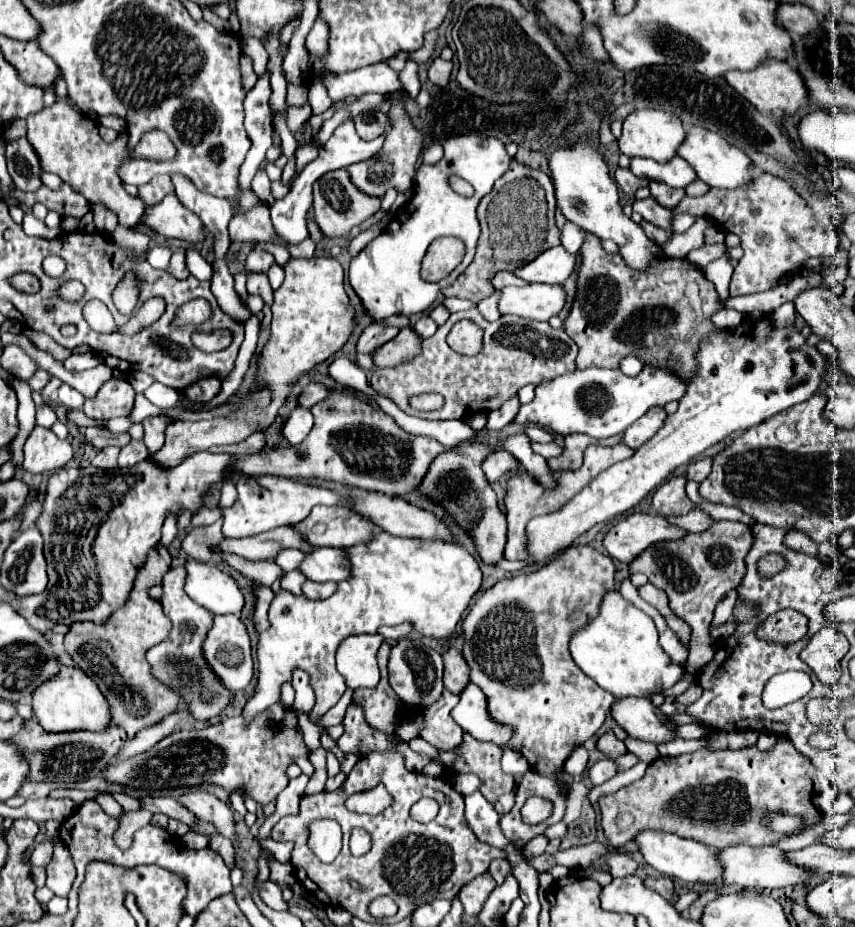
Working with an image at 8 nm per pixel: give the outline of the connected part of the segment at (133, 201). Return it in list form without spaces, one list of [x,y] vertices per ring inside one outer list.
[[[57,100],[53,106],[31,114],[27,118],[27,140],[33,144],[33,150],[39,156],[43,172],[57,174],[61,180],[77,188],[77,192],[81,192],[89,202],[101,202],[109,210],[117,212],[119,224],[125,228],[133,228],[145,210],[141,200],[129,196],[121,188],[121,180],[117,176],[119,162],[125,156],[157,158],[157,160],[167,160],[175,156],[175,148],[163,132],[145,134],[133,152],[123,150],[127,142],[123,134],[113,144],[105,144],[99,136],[99,124],[91,116],[75,110],[67,100]]]

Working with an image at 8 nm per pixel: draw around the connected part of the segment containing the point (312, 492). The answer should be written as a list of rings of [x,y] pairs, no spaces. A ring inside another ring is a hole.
[[[241,476],[237,480],[239,496],[237,496],[235,504],[229,508],[221,508],[223,534],[227,538],[245,538],[245,536],[267,532],[267,530],[277,528],[277,526],[297,524],[297,522],[305,520],[305,516],[309,516],[309,512],[315,504],[325,504],[325,506],[337,506],[339,504],[339,496],[335,496],[331,490],[297,484],[289,478],[271,478],[271,480],[273,480],[273,490],[259,484],[257,478]]]

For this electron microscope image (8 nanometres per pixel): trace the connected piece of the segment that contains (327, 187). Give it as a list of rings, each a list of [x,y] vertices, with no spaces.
[[[333,170],[321,176],[317,184],[313,184],[313,220],[319,226],[319,230],[325,236],[343,236],[347,234],[353,226],[365,222],[369,216],[373,216],[379,210],[381,200],[373,200],[371,196],[365,196],[363,192],[357,192],[353,188],[347,170]]]

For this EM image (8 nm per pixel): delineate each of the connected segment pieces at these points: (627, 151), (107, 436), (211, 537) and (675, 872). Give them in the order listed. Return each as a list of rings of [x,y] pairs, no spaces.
[[[643,108],[643,110],[631,112],[623,120],[623,132],[617,144],[619,144],[619,150],[629,158],[653,158],[659,162],[667,162],[669,158],[677,154],[681,138],[685,138],[685,130],[677,116],[673,116],[671,112],[663,112],[663,110]]]
[[[89,426],[89,428],[81,428],[81,434],[97,448],[105,448],[111,444],[111,438],[113,434],[107,432],[107,430],[101,430],[101,428],[95,428],[95,426]]]
[[[217,520],[215,524],[209,526],[195,526],[187,538],[183,540],[181,548],[195,560],[199,562],[209,562],[211,560],[211,552],[209,552],[209,544],[213,542],[221,542],[223,534],[221,534],[221,520]]]
[[[657,830],[639,832],[635,836],[635,842],[645,862],[669,878],[681,878],[685,882],[705,882],[705,884],[721,880],[717,858],[705,844],[697,844],[695,840],[687,840],[687,838],[673,836],[667,832],[657,832]]]

